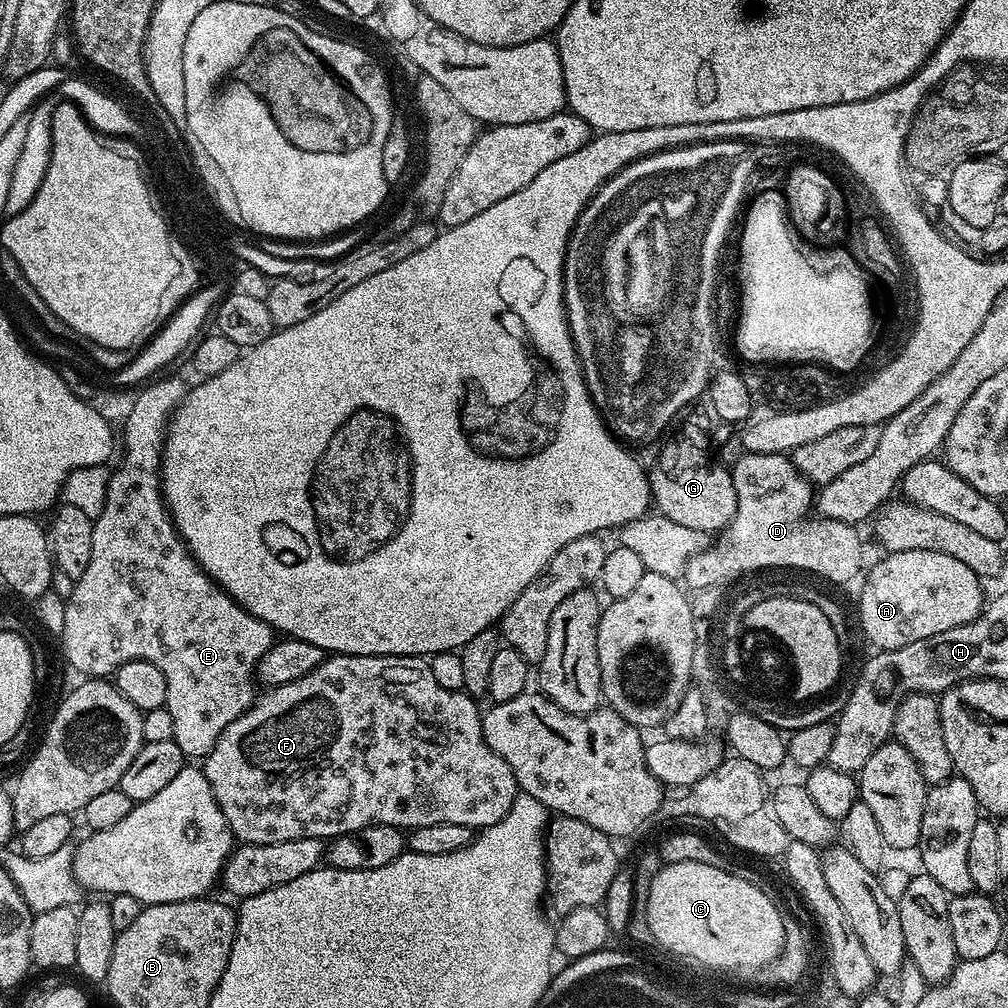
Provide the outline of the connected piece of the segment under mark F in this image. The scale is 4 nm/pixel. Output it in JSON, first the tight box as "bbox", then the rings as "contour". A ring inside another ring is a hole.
{"bbox":[202,655,518,844],"contour":[[[329,655],[310,674],[298,678],[298,682],[286,682],[286,686],[269,688],[214,742],[214,746],[203,757],[202,771],[209,788],[233,837],[246,844],[273,844],[290,842],[294,838],[318,838],[328,842],[337,836],[362,830],[366,826],[394,826],[411,830],[422,826],[434,826],[434,822],[458,822],[473,830],[494,826],[512,809],[518,794],[516,779],[506,762],[490,746],[482,730],[482,708],[468,692],[451,692],[446,686],[438,686],[430,670],[428,660],[418,656],[342,656]]]}

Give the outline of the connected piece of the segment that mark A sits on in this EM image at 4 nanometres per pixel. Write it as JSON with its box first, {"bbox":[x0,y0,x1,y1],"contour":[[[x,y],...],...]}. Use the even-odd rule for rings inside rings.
{"bbox":[860,550,986,650],"contour":[[[902,550],[901,552],[890,552],[881,555],[881,560],[867,569],[866,575],[863,577],[864,585],[860,588],[860,628],[864,631],[864,636],[873,644],[873,649],[887,650],[889,648],[901,648],[902,646],[910,646],[910,642],[922,642],[922,638],[934,638],[934,634],[942,634],[942,630],[954,630],[954,626],[962,626],[971,620],[977,620],[980,613],[986,607],[986,595],[984,596],[984,588],[981,577],[976,575],[974,570],[970,570],[970,566],[966,566],[966,562],[958,562],[958,558],[950,558],[950,554],[938,554],[934,550]]]}

